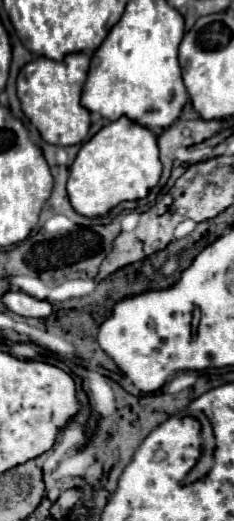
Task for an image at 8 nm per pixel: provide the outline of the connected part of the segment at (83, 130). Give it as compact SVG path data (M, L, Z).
M78 52L78 54L68 54L62 62L54 62L50 58L36 58L20 70L16 86L18 86L22 112L38 128L40 136L48 144L72 146L80 144L88 136L90 114L80 104L80 92L86 82L88 66L90 66L90 54Z

